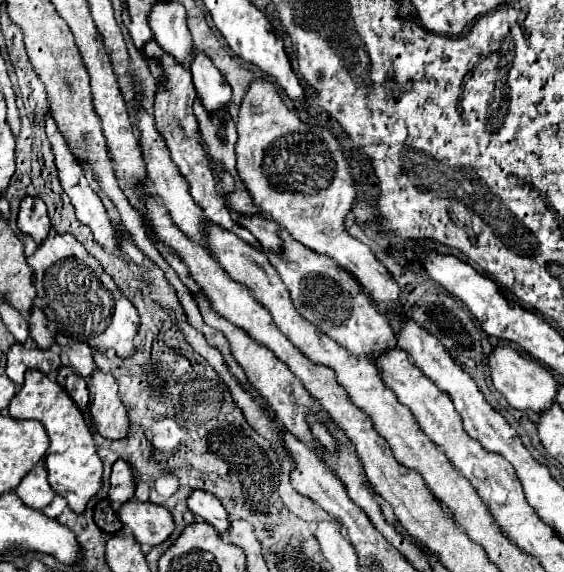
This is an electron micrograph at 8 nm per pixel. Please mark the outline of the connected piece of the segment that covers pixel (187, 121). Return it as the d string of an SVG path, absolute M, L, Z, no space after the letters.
M152 40L144 46L144 52L152 58L158 58L158 62L162 64L164 72L166 72L166 80L162 86L158 86L158 92L156 92L156 102L154 102L154 118L156 118L156 128L158 132L164 136L168 148L170 148L170 154L172 154L172 160L174 164L178 166L180 174L188 180L188 184L196 184L194 188L190 188L192 192L192 198L196 200L196 204L200 204L200 208L204 210L204 216L218 224L220 228L224 230L230 230L234 232L238 238L242 238L244 242L248 242L250 246L256 246L260 250L260 242L248 232L244 230L240 224L236 224L236 220L232 218L230 210L226 208L224 204L224 198L222 194L218 192L218 188L214 186L216 184L216 176L210 168L210 160L208 160L208 154L200 142L200 132L198 132L198 124L196 124L196 116L192 112L192 104L194 104L194 98L196 98L196 90L194 90L194 84L192 84L192 74L188 68L180 66L172 56L164 54L160 50L160 46Z

